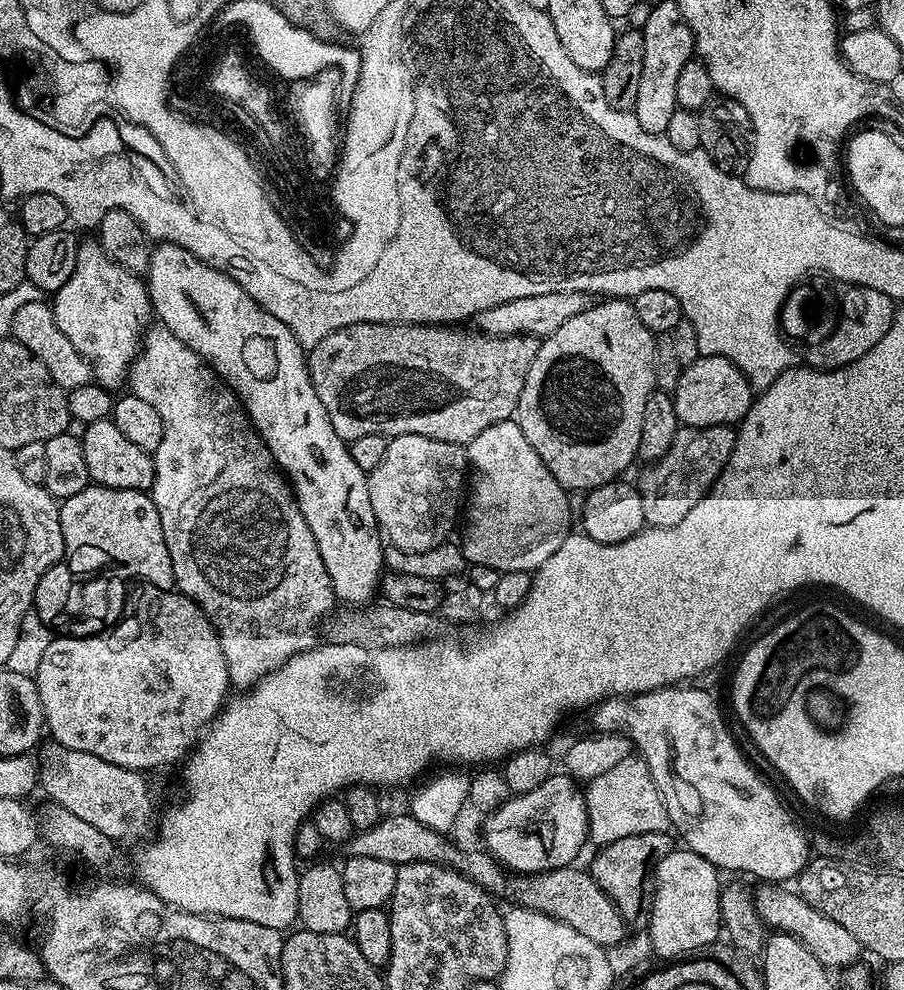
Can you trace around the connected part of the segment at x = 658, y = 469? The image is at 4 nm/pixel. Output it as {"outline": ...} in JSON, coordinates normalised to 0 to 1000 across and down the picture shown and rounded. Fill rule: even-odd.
{"outline":[[[804,428],[784,432],[749,431],[741,455],[737,455],[732,464],[713,472],[717,474],[701,485],[710,503],[713,530],[719,533],[750,531],[770,508],[783,500],[788,488],[804,471],[813,449],[814,432]]]}

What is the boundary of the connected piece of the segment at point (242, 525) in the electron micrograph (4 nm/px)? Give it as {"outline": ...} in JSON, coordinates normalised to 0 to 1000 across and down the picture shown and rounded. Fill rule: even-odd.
{"outline":[[[165,330],[157,340],[154,356],[146,364],[139,388],[140,391],[146,391],[143,392],[145,399],[158,402],[165,410],[170,410],[170,414],[175,414],[175,418],[179,422],[179,447],[170,458],[173,478],[166,500],[175,515],[175,523],[179,523],[179,539],[184,547],[184,556],[188,556],[188,568],[192,572],[195,594],[202,602],[210,603],[225,616],[230,627],[237,632],[243,645],[246,661],[250,665],[256,694],[261,697],[273,697],[280,691],[284,691],[295,679],[302,679],[304,675],[316,670],[325,661],[350,654],[352,631],[360,622],[364,621],[369,612],[367,589],[365,588],[365,580],[361,580],[361,568],[356,568],[356,560],[352,560],[352,547],[347,547],[347,539],[343,539],[343,531],[338,531],[338,523],[327,507],[320,486],[314,478],[305,472],[299,455],[292,449],[279,427],[274,425],[274,420],[265,409],[265,403],[252,393],[251,388],[235,375],[230,367],[219,358],[215,358],[215,354],[210,354],[210,349],[206,349],[206,345],[201,345],[201,341],[192,341],[192,337],[187,331]]]}

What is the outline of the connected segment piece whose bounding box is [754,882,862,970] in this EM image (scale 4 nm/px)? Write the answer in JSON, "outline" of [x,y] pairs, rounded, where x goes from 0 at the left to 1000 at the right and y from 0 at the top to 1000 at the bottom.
{"outline":[[[845,891],[840,896],[834,901],[837,922],[851,938],[883,947],[883,952],[892,955],[900,968],[905,968],[905,972],[909,972],[917,980],[937,980],[950,971],[947,969],[954,965],[954,959],[949,947],[945,947],[945,943],[940,943],[940,939],[934,938],[928,931],[921,931],[919,927],[914,927],[914,923],[900,919],[896,911],[886,907],[884,900],[876,898],[875,901],[872,895],[858,891]]]}

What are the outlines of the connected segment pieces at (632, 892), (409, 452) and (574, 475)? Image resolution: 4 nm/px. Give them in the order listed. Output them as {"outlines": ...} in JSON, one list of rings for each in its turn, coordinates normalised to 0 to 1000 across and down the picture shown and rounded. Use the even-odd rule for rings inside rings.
{"outlines":[[[[739,840],[702,842],[686,846],[663,858],[655,869],[653,880],[657,891],[675,906],[698,933],[716,938],[717,924],[721,921],[721,904],[726,902],[726,876],[737,863],[746,859],[744,845]]],[[[452,436],[448,440],[433,441],[427,451],[427,459],[423,459],[423,467],[418,467],[418,471],[414,471],[414,475],[407,478],[409,511],[414,511],[414,523],[428,548],[446,558],[470,558],[492,548],[497,544],[496,536],[504,525],[504,516],[511,513],[518,476],[518,462],[508,448]]],[[[668,301],[665,304],[665,307],[664,304],[656,306],[653,313],[644,313],[644,317],[631,321],[631,325],[622,325],[622,329],[617,329],[617,333],[613,333],[613,337],[597,343],[597,353],[591,366],[586,366],[586,374],[582,378],[582,386],[577,390],[577,398],[573,402],[569,421],[577,438],[582,438],[582,446],[586,446],[586,451],[591,451],[591,459],[595,459],[595,463],[600,463],[604,475],[608,475],[608,479],[613,479],[613,483],[626,495],[634,495],[633,493],[654,495],[676,485],[685,485],[699,468],[705,468],[710,446],[710,418],[715,415],[715,402],[719,402],[719,398],[726,392],[726,383],[723,382],[726,339],[715,329],[710,329],[701,309],[694,302]]]]}

